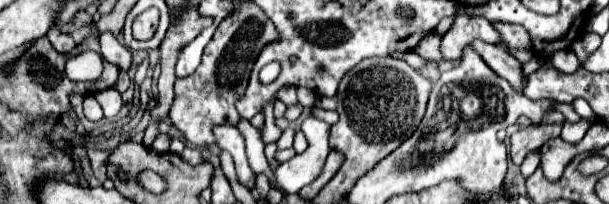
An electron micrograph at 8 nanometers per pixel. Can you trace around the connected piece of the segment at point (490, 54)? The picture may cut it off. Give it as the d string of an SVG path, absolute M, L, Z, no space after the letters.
M474 39L468 45L482 57L484 63L488 63L488 67L496 75L504 77L508 83L512 83L512 87L516 85L516 89L522 91L522 63L516 61L506 49L502 49L500 45L490 45L480 39Z

